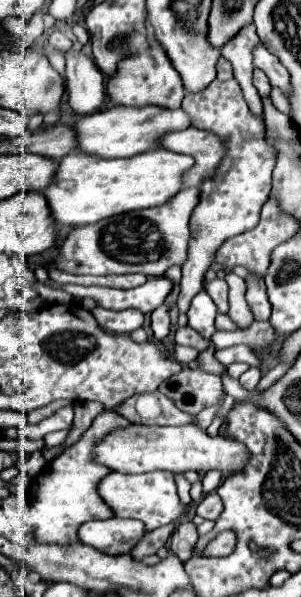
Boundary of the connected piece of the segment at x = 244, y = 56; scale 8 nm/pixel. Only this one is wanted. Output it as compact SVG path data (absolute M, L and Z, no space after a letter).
M250 24L248 28L244 28L242 32L238 32L224 48L222 48L222 56L226 60L232 62L234 66L234 78L238 80L238 84L242 86L244 98L250 106L250 112L258 118L264 116L264 108L262 108L262 100L252 84L252 70L254 70L254 48L256 44L260 44L260 38L256 36L256 28L254 24Z

